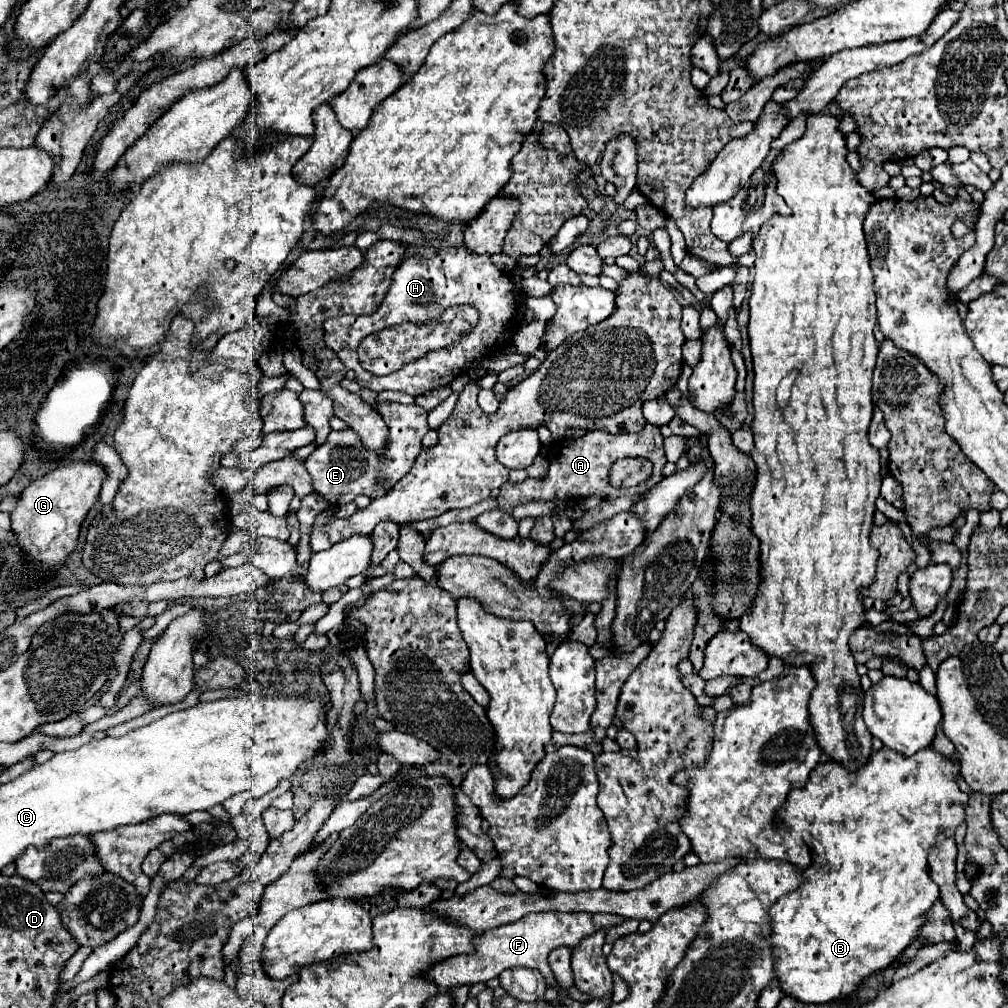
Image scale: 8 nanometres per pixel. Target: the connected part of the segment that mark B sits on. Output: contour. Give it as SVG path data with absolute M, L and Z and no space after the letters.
M927 746L925 750L919 750L917 754L911 754L911 756L897 754L895 750L889 750L889 748L881 748L877 752L871 752L869 762L863 768L857 768L855 772L845 770L845 766L841 766L841 762L833 762L833 760L827 760L825 764L817 764L813 774L809 776L807 786L789 792L787 802L779 810L779 820L793 832L801 834L803 840L811 848L821 846L823 854L813 850L813 864L803 872L805 880L801 882L801 886L795 892L781 896L771 906L771 912L769 912L771 928L773 928L771 944L773 944L773 954L777 958L775 960L775 978L781 982L781 988L785 994L791 994L805 1004L823 1004L823 1002L831 1002L835 998L847 998L847 994L851 994L857 988L857 984L861 984L863 978L867 978L869 974L873 974L877 970L887 968L901 954L901 950L905 950L913 942L913 938L925 924L925 914L929 912L933 902L939 898L939 888L929 878L929 856L937 852L937 846L941 844L943 838L953 836L957 826L963 824L964 808L970 799L970 796L959 790L959 786L957 786L959 766L961 764L957 760L937 754L937 750L933 750L933 746Z

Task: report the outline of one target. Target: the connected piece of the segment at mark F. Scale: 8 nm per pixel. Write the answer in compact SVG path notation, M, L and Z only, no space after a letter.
M533 912L527 914L525 918L501 926L501 928L493 928L493 930L485 930L473 944L475 944L475 954L459 954L459 956L451 956L449 960L443 960L439 964L435 964L429 970L429 978L441 986L441 988L451 988L451 986L461 986L461 984L477 984L477 982L487 982L491 978L497 978L503 970L507 968L517 968L517 966L525 966L525 968L537 968L543 972L543 976L547 978L547 984L555 984L553 972L547 964L547 956L551 950L567 946L573 948L577 946L583 938L587 938L589 934L603 930L603 928L611 928L611 926L619 926L625 918L617 916L617 914L589 914L589 912Z

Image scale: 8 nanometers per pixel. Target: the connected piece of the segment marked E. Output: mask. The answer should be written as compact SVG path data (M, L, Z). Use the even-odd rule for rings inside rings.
M385 402L381 404L381 414L385 416L385 424L389 426L389 444L385 456L363 454L359 436L355 436L355 432L347 428L341 432L331 430L327 442L315 448L315 452L305 460L305 468L313 478L313 490L319 492L327 502L347 504L353 502L359 494L365 494L369 498L381 496L379 480L387 482L387 488L391 488L397 478L407 474L407 470L413 466L415 456L421 452L421 438L429 432L427 410L417 404L403 406L395 402Z

